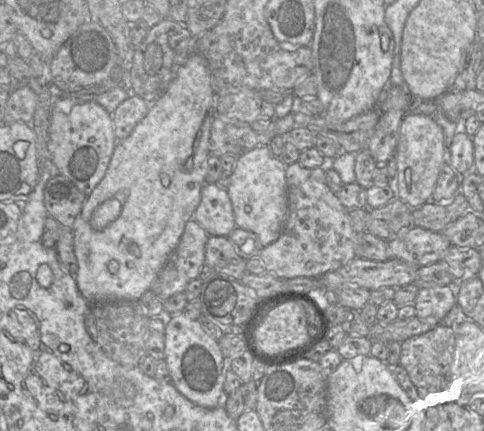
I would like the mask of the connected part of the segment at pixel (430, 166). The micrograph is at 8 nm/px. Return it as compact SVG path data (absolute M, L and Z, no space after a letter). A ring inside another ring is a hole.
M407 114L401 125L396 146L398 197L411 208L425 204L432 197L442 165L445 143L442 128L427 115Z

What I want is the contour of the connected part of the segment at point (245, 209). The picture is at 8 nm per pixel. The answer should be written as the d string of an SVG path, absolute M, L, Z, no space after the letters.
M258 146L238 157L231 174L227 193L232 204L235 225L255 233L262 247L280 237L287 219L286 167L269 146Z

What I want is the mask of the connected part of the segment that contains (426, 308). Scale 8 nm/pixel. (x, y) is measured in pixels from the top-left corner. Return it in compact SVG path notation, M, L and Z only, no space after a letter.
M456 285L420 288L415 305L418 319L431 324L442 324L457 304Z

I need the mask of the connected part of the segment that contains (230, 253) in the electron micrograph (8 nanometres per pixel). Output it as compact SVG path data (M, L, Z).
M209 236L205 246L205 264L215 272L240 281L247 273L246 261L226 236Z

